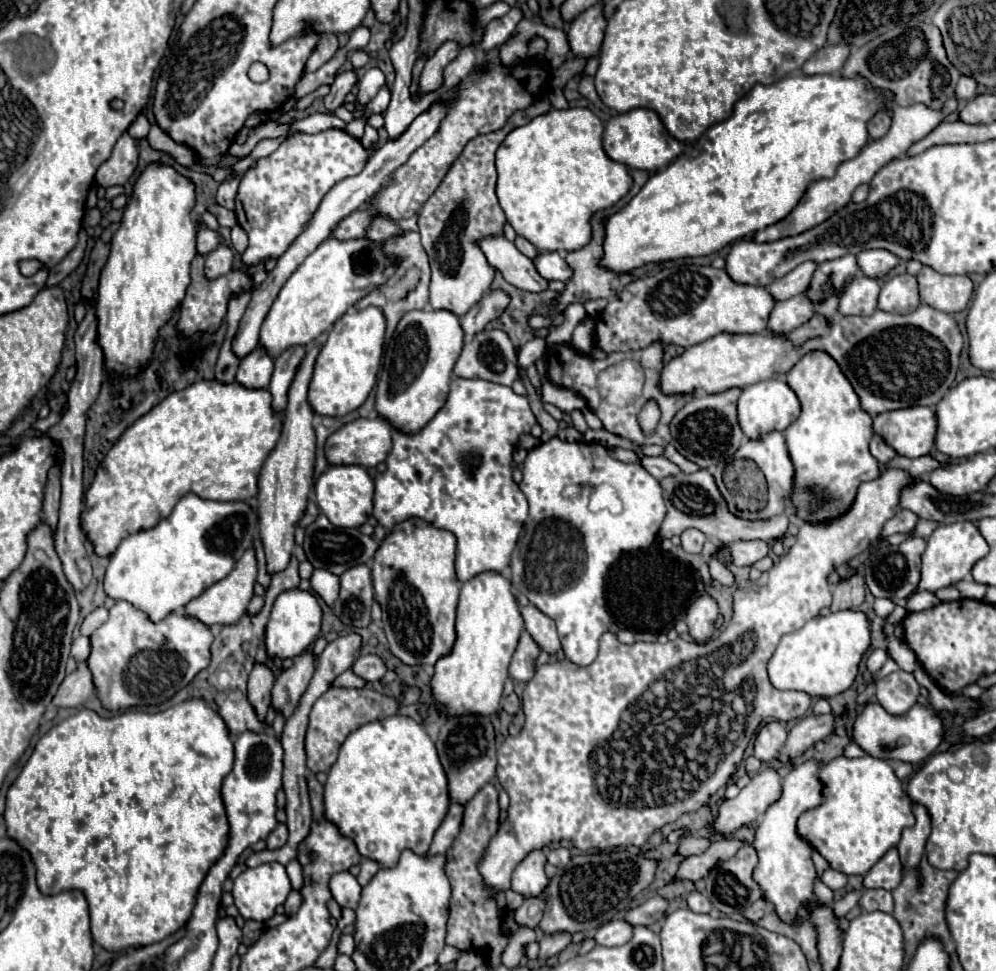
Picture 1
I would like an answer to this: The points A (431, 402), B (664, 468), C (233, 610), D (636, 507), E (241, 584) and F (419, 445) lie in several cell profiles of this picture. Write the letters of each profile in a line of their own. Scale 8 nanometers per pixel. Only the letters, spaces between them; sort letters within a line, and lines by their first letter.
A
B
C E
D
F

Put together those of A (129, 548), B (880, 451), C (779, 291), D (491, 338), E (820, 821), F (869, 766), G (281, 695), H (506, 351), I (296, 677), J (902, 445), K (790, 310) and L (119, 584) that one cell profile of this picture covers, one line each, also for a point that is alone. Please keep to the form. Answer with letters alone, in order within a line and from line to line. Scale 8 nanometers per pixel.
A L
B
C
D H
E F
G I
J
K

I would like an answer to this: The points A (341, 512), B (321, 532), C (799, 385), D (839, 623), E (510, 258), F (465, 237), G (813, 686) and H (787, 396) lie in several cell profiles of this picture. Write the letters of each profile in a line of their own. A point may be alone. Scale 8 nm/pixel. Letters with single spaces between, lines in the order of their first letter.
A
B
C
D G
E
F
H

